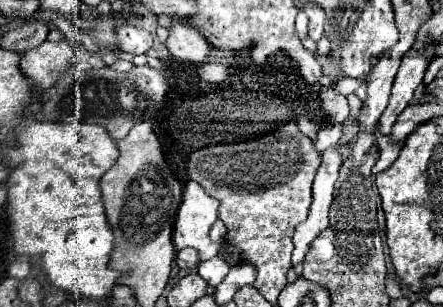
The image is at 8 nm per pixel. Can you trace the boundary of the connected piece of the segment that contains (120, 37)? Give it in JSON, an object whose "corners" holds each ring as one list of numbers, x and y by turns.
{"corners":[[119,26,115,30,117,46,127,54,145,54,153,46,153,36,147,30,135,26]]}

